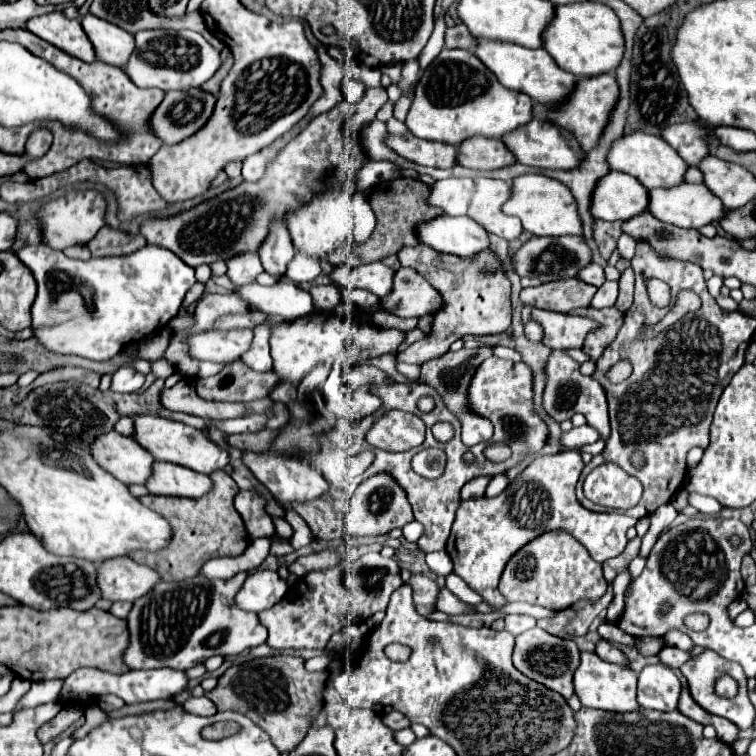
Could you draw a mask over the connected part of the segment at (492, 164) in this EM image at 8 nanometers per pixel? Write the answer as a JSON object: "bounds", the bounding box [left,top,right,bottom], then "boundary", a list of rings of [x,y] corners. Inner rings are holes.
{"bounds":[458,140,516,170],"boundary":[[[466,140],[458,146],[458,164],[474,170],[498,170],[516,164],[516,156],[502,140]]]}

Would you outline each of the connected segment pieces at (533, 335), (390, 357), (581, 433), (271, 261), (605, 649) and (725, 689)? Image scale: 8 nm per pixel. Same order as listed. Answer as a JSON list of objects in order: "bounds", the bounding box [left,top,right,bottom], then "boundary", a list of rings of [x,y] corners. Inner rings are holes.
[{"bounds":[524,320,543,342],"boundary":[[[530,320],[524,328],[526,328],[526,338],[528,338],[528,340],[532,340],[532,342],[542,342],[543,328],[538,322]]]},{"bounds":[358,352,412,383],"boundary":[[[396,352],[394,354],[384,354],[384,356],[380,358],[374,358],[372,360],[366,360],[364,362],[358,363],[358,366],[363,366],[363,365],[372,365],[376,366],[382,370],[384,370],[387,374],[390,374],[394,380],[398,383],[408,383],[412,382],[410,378],[407,378],[400,373],[397,372],[396,367],[394,366],[394,363],[396,362]]]},{"bounds":[562,424,600,448],"boundary":[[[586,424],[586,426],[580,426],[580,428],[572,428],[572,432],[566,432],[562,440],[566,440],[564,444],[566,444],[568,448],[580,448],[580,446],[584,446],[584,444],[596,442],[598,438],[600,438],[598,432]],[[566,438],[570,438],[572,442],[568,442]]]},{"bounds":[260,222,294,278],"boundary":[[[274,222],[270,226],[270,236],[266,238],[266,244],[260,248],[260,262],[264,266],[264,272],[280,278],[286,274],[286,264],[294,256],[292,240],[288,230],[284,228],[282,222]]]},{"bounds":[596,640,630,666],"boundary":[[[606,640],[598,642],[596,654],[598,654],[602,660],[612,662],[612,664],[618,664],[618,666],[628,666],[628,664],[630,664],[628,658],[626,658],[626,654],[624,654],[618,646],[614,646],[612,642],[606,642]]]},{"bounds":[714,674,738,698],"boundary":[[[722,674],[722,676],[716,680],[714,688],[716,688],[716,694],[718,694],[718,696],[724,696],[724,698],[734,698],[736,692],[738,692],[736,680],[734,680],[732,676],[728,676],[728,674]]]}]

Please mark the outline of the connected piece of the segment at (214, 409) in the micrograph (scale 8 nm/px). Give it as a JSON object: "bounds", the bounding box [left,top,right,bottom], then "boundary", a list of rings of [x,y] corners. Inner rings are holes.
{"bounds":[162,380,246,420],"boundary":[[[180,380],[174,388],[162,390],[162,404],[172,412],[184,412],[200,418],[226,420],[226,418],[242,418],[246,416],[244,402],[206,402],[196,396],[194,382]]]}

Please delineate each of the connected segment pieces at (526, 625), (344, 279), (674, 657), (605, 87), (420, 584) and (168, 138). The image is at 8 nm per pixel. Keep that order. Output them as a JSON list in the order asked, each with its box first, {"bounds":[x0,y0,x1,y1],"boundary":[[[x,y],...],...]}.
[{"bounds":[506,614,536,636],"boundary":[[[508,614],[506,616],[506,630],[512,632],[514,636],[522,634],[524,630],[530,630],[536,626],[536,618],[526,616],[526,614]]]},{"bounds":[332,262,396,298],"boundary":[[[372,262],[372,264],[358,266],[358,268],[340,266],[332,272],[332,278],[338,287],[348,290],[355,288],[370,290],[378,298],[382,298],[392,292],[394,274],[396,274],[394,268],[388,268],[382,262]]]},{"bounds":[658,646,690,670],"boundary":[[[664,646],[662,652],[658,654],[658,658],[662,664],[666,664],[668,668],[674,670],[674,668],[680,668],[686,660],[690,660],[690,654],[680,648],[674,648],[674,646]]]},{"bounds":[534,72,620,152],"boundary":[[[610,72],[606,76],[596,76],[594,80],[578,80],[574,98],[570,98],[570,104],[566,104],[566,108],[558,108],[558,112],[546,112],[546,108],[538,108],[538,104],[534,104],[534,114],[542,114],[548,120],[562,124],[562,128],[570,128],[570,132],[574,132],[574,136],[578,136],[578,142],[582,144],[582,148],[586,148],[586,152],[590,152],[598,146],[598,142],[610,122],[610,116],[620,100],[618,96],[620,96],[620,88],[616,82],[616,74]]]},{"bounds":[408,576,440,616],"boundary":[[[412,576],[408,582],[414,588],[414,604],[422,616],[428,616],[436,610],[436,600],[440,594],[440,586],[428,576]]]},{"bounds":[148,88,216,144],"boundary":[[[190,88],[190,90],[170,90],[166,92],[164,100],[160,102],[160,106],[152,112],[150,120],[148,120],[148,130],[162,140],[162,144],[178,144],[186,138],[190,138],[192,134],[196,134],[200,128],[204,128],[204,124],[210,120],[212,112],[214,112],[214,104],[216,104],[216,96],[204,92],[202,88]]]}]

